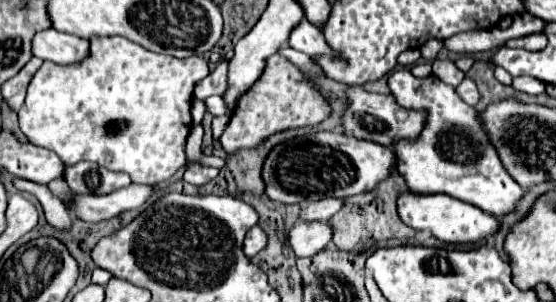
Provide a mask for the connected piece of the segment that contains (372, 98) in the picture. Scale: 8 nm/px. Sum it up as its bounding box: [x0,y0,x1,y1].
[342,87,426,147]

